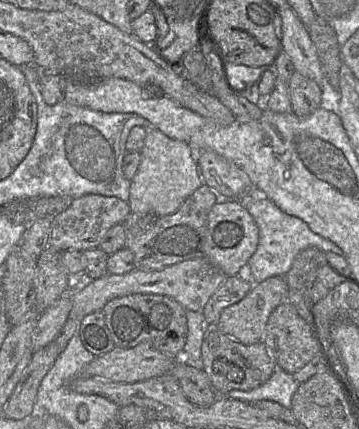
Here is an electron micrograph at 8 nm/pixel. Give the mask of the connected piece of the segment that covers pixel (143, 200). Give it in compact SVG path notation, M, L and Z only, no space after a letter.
M148 127L141 162L131 180L129 208L136 214L168 215L174 213L202 184L202 173L192 159L188 143L166 136L154 127Z

